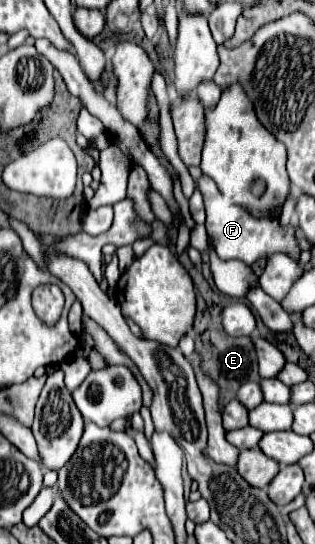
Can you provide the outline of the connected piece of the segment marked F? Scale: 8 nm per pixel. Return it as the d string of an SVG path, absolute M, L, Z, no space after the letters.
M203 176L197 182L197 188L203 192L203 200L205 200L205 210L207 210L207 234L211 240L211 246L215 250L215 254L221 260L241 260L245 264L255 264L259 258L271 258L273 254L281 252L281 254L289 254L289 258L293 258L295 262L299 262L299 242L297 242L297 232L299 228L295 224L281 224L281 210L277 210L273 216L253 216L249 214L243 206L235 206L235 204L227 204L223 200L223 194L217 190L217 184Z

